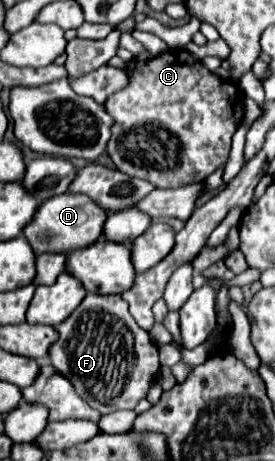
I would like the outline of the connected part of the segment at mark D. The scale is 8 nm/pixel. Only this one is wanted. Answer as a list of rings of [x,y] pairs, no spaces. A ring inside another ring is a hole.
[[[67,192],[67,194],[53,196],[51,200],[41,202],[39,212],[35,212],[35,220],[27,224],[23,234],[35,254],[43,254],[43,252],[67,254],[71,250],[93,244],[103,234],[105,218],[107,218],[107,212],[101,210],[97,204],[93,204],[87,196]]]

